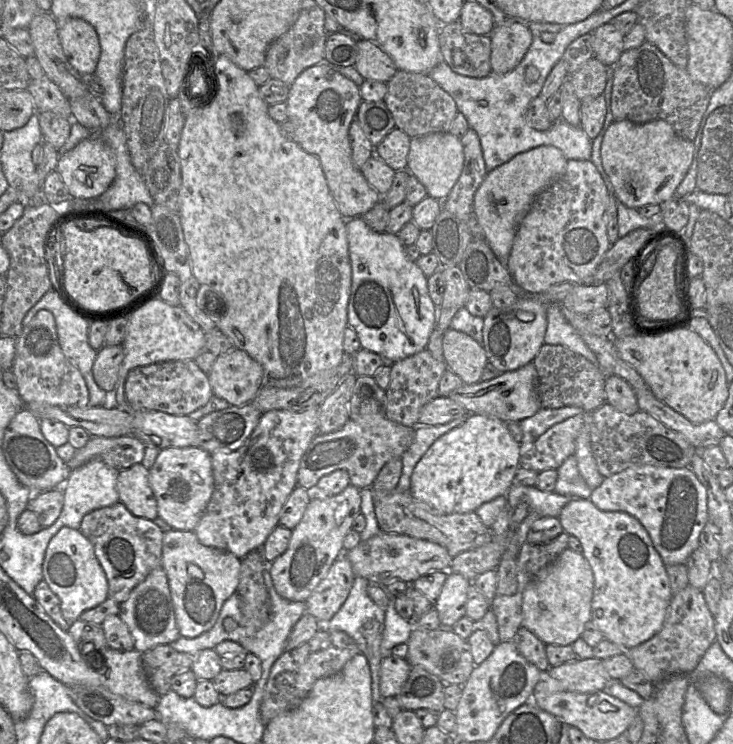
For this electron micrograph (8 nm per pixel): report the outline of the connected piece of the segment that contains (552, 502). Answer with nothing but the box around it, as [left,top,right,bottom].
[506,485,583,517]

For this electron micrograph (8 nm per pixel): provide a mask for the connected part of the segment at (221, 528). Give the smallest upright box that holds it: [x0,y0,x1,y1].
[193,406,319,559]

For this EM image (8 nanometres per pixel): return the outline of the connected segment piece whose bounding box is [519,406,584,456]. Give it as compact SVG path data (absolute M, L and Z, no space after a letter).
M576 406L562 408L540 408L533 416L519 422L522 430L520 454L525 454L533 443L550 427L570 417L582 414L584 410Z

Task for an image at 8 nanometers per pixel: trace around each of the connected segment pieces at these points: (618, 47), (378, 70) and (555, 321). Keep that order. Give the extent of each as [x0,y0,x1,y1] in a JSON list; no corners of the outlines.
[[592,23,625,67],[355,39,398,83],[544,303,598,364]]

